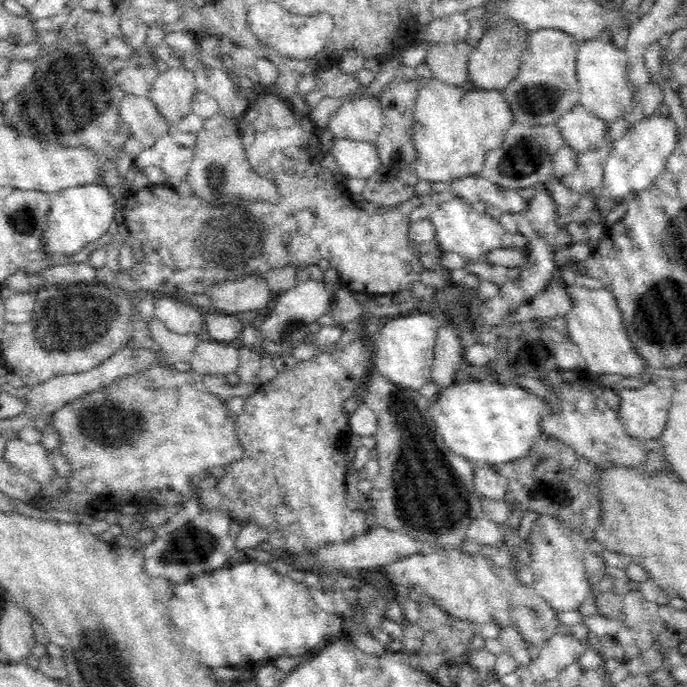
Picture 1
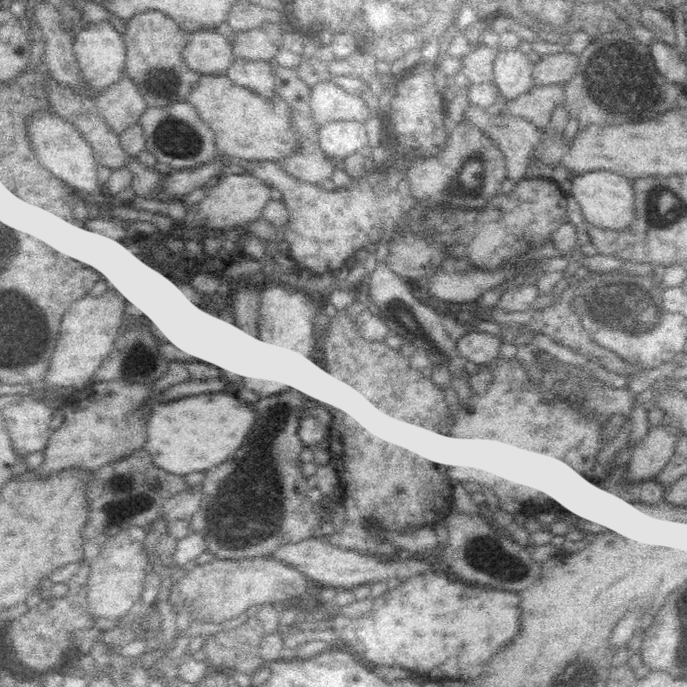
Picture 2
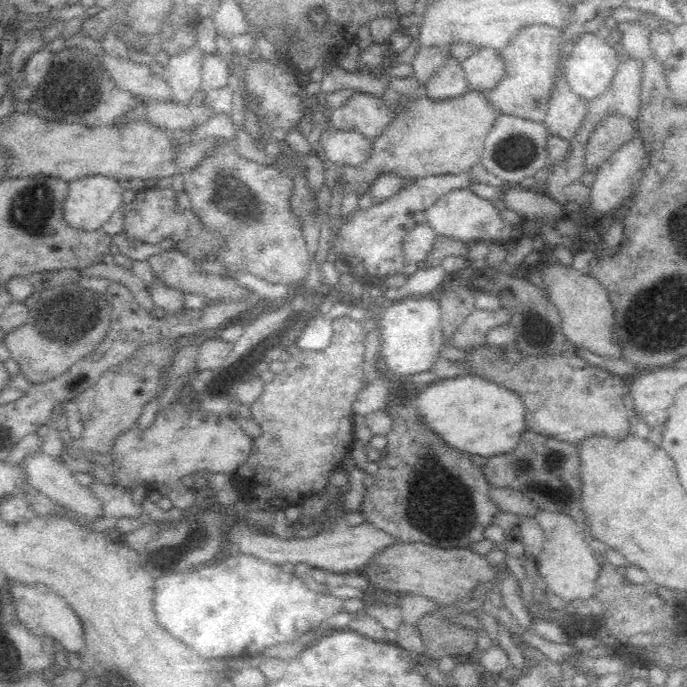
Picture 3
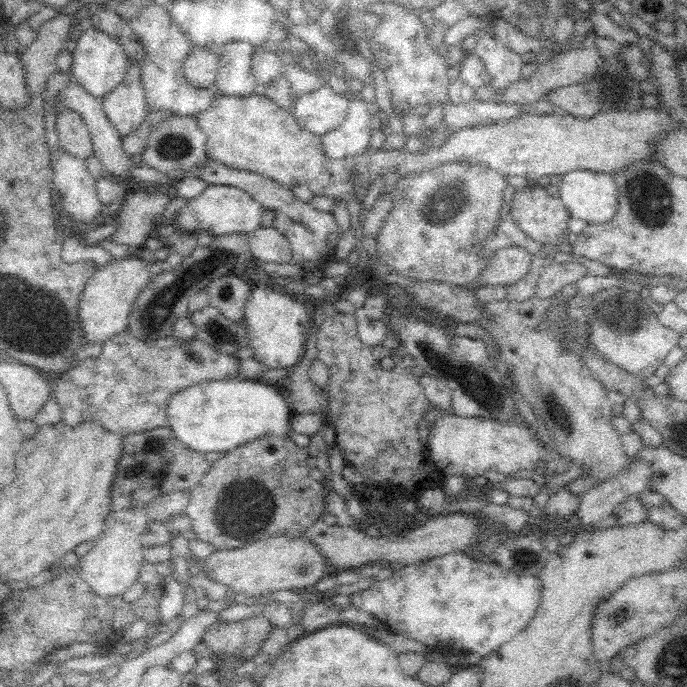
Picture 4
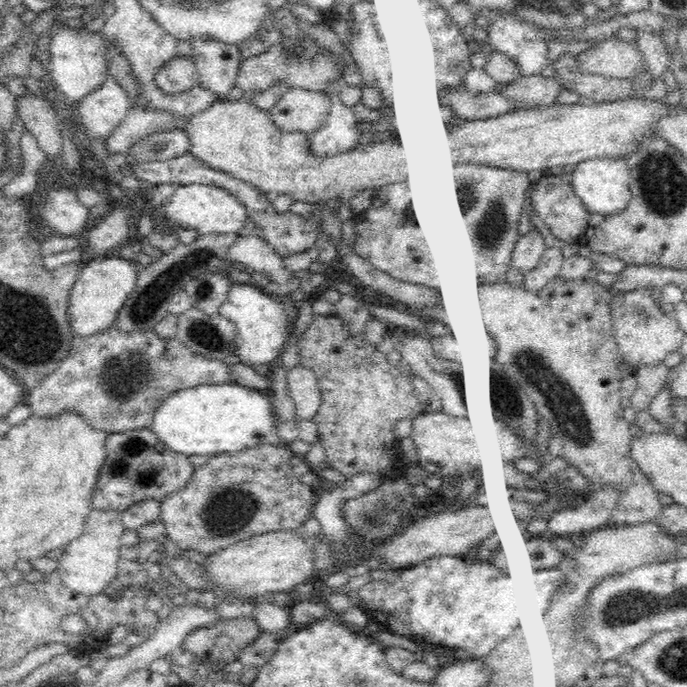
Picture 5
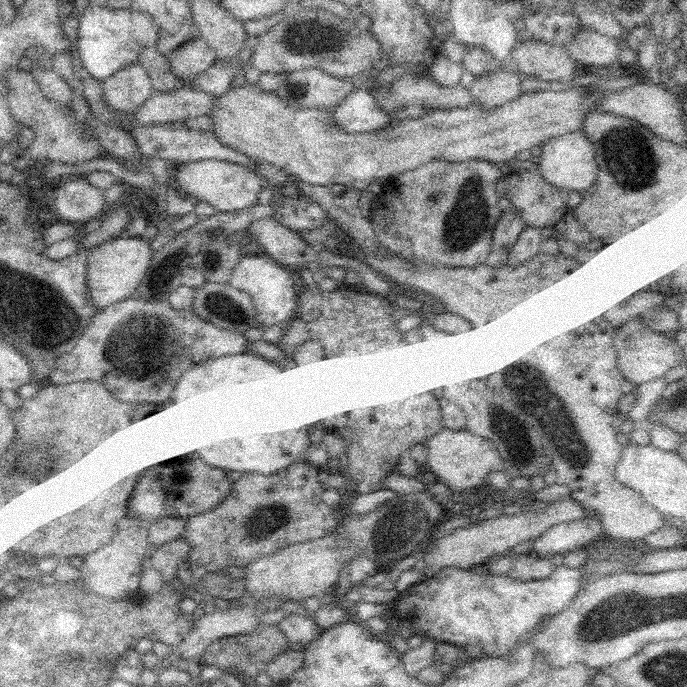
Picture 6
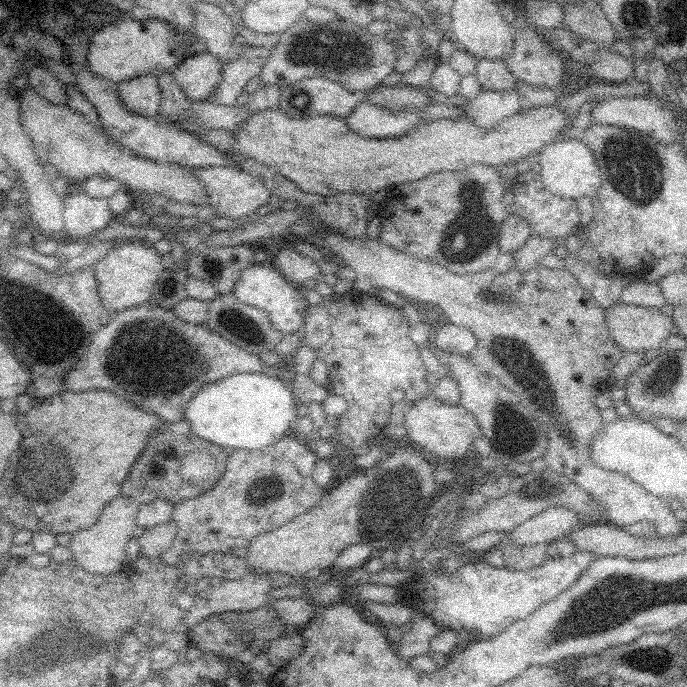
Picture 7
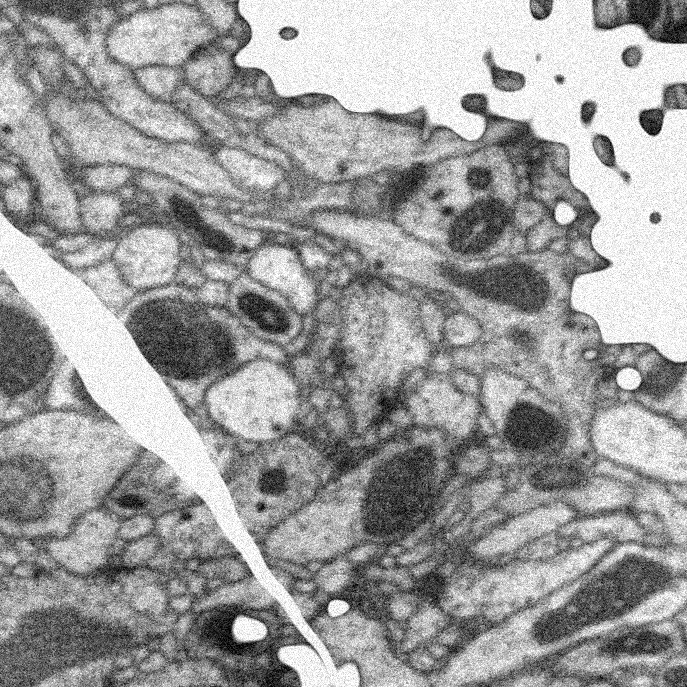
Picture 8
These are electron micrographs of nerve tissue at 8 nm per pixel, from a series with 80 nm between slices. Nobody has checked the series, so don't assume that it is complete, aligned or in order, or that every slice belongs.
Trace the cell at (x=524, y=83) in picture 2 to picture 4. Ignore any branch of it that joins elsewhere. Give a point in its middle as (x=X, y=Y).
(x=504, y=66)

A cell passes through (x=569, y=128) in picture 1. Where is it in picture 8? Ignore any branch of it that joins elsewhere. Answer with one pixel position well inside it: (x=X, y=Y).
(x=160, y=82)

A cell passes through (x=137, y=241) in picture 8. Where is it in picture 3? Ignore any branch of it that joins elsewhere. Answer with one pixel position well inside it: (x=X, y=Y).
(x=585, y=311)

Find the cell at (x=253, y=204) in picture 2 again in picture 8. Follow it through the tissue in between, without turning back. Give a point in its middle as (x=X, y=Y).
(x=253, y=173)

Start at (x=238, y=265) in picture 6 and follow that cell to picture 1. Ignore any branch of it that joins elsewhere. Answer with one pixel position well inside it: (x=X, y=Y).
(x=403, y=351)

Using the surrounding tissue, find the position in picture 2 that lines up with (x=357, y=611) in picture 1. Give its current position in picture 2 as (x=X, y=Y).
(x=322, y=624)

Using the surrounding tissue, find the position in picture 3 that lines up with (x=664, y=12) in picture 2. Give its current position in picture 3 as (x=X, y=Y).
(x=28, y=24)

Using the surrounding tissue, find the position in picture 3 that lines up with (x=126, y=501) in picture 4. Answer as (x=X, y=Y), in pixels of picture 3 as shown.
(x=560, y=501)

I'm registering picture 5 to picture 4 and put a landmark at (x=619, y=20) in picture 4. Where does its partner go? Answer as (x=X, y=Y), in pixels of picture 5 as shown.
(x=647, y=13)

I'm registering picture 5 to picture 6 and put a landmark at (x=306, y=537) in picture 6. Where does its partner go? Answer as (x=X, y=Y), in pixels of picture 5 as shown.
(x=280, y=521)

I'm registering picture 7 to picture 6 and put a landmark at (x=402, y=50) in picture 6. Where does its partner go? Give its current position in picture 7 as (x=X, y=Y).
(x=407, y=60)

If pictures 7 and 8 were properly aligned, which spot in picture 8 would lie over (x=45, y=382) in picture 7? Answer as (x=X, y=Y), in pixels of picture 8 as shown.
(x=14, y=407)

